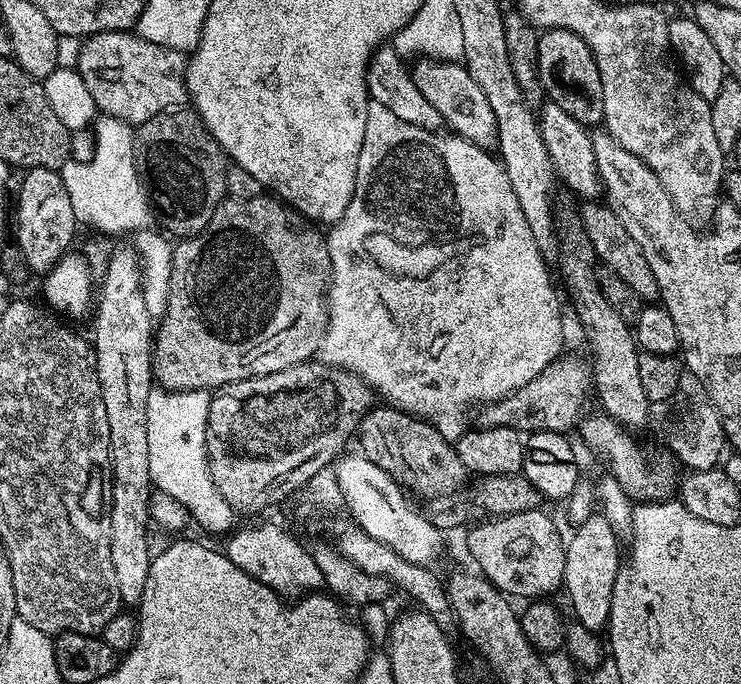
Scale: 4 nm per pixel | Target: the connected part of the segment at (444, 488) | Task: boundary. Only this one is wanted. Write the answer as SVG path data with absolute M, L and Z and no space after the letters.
M379 406L369 408L368 413L358 421L359 451L363 456L374 462L374 466L386 470L386 474L390 474L393 480L413 497L424 496L425 501L430 501L453 496L455 492L459 492L468 483L470 473L466 466L462 466L462 458L458 458L453 441L447 440L433 424L429 424L421 417L413 416L412 413L395 406L384 407L388 408L379 408Z

